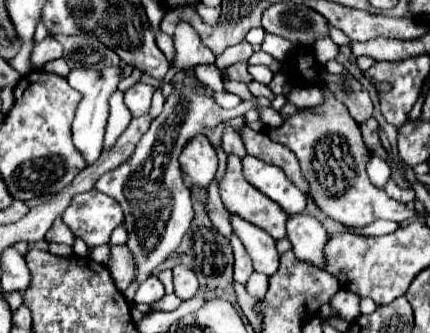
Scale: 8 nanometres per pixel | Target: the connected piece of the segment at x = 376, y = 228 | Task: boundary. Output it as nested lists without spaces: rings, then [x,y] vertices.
[[[377,220],[371,226],[367,226],[365,230],[349,230],[353,234],[369,234],[369,236],[381,236],[381,234],[391,234],[399,228],[397,222],[389,222],[389,220]]]

